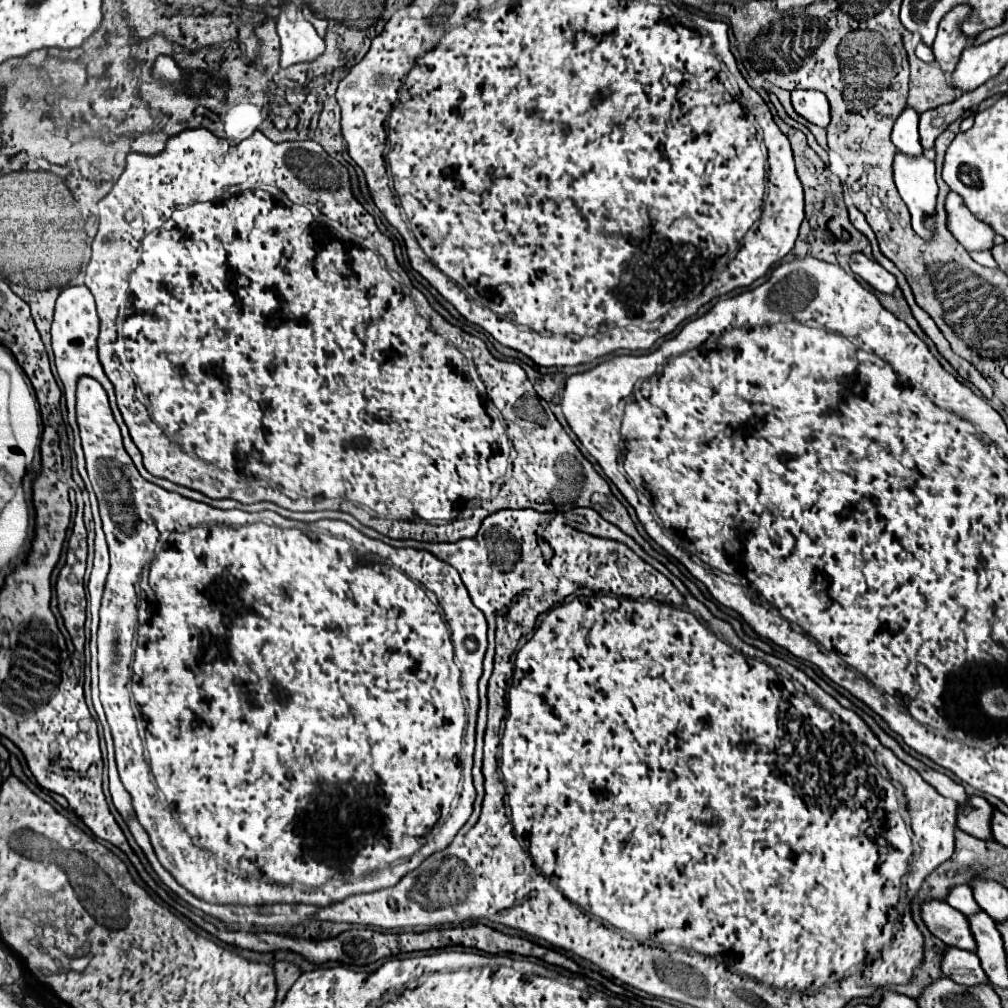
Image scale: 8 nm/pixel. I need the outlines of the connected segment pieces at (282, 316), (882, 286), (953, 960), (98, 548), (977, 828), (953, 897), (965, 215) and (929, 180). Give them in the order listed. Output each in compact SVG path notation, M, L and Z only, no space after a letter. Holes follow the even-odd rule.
M185 129L171 135L165 149L157 155L129 153L125 171L113 189L99 201L99 231L93 239L93 255L87 265L85 285L97 301L97 313L101 319L101 365L109 381L115 385L119 411L129 427L133 443L143 455L143 465L155 477L201 491L211 499L231 497L241 503L273 501L291 511L339 509L351 513L363 525L373 527L391 539L439 543L475 537L481 521L499 509L533 507L537 511L551 511L551 503L555 503L557 511L569 511L573 509L575 477L585 477L577 491L575 505L599 511L603 519L631 535L669 571L675 569L667 555L655 551L639 535L627 509L611 493L609 483L577 449L573 439L551 413L547 401L535 393L533 383L527 379L521 365L515 361L495 359L481 339L447 323L435 309L429 307L421 293L413 293L413 289L405 293L405 287L413 285L405 269L397 263L393 241L377 229L373 215L369 215L355 199L347 167L327 155L315 141L273 143L261 131L255 131L241 143L229 145L209 129ZM449 345L453 349L469 349L473 353L477 373L487 387L487 397L493 399L499 415L491 417L487 413L485 401L477 387L467 379L467 373L457 367L457 355L449 353L453 351Z
M855 253L851 257L851 269L879 293L891 295L897 289L897 279L889 271L885 271L877 261L867 259L863 253Z
M957 947L947 949L943 959L943 975L965 987L989 985L989 977L981 967L979 957L971 951L963 951Z
M99 529L95 537L95 561L93 561L93 571L89 577L89 607L99 607L103 589L105 589L105 579L109 573L109 553L107 553L107 543L105 535Z
M971 797L967 805L959 805L959 807L961 807L961 815L957 817L959 829L977 839L993 841L993 833L991 833L993 807L983 797Z
M957 885L953 887L953 891L947 897L947 903L951 907L955 907L957 911L961 911L963 915L977 915L983 909L977 905L977 901L973 899L973 889L969 885Z
M949 193L945 209L949 213L949 231L955 239L971 253L971 251L991 251L995 231L991 225L977 219L963 203L961 195Z
M895 155L895 185L901 199L907 203L913 229L923 239L933 239L933 227L927 227L925 221L935 217L937 207L937 181L935 181L935 163L921 157L909 159L907 155Z

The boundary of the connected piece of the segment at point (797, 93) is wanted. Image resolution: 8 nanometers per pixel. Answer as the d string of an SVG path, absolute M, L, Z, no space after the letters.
M795 89L795 91L791 91L791 103L793 103L795 111L801 117L805 117L807 121L811 121L819 127L827 127L831 123L829 101L821 91Z

